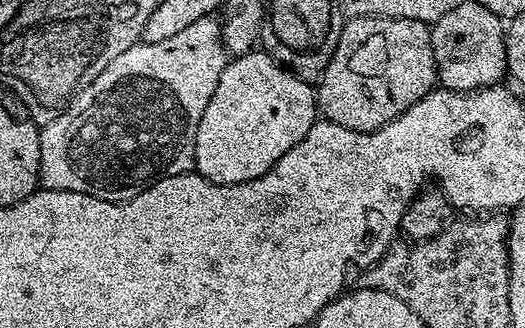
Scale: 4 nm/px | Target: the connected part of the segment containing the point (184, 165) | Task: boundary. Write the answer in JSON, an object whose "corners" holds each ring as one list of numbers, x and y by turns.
{"corners":[[215,18,199,19,194,25,186,25,182,33,174,33,167,41,157,43,135,43,126,53,114,57,98,77,86,88,82,89,68,104,63,113,54,117,54,121,43,124,40,127,40,181,39,186,45,191,58,189,59,191,73,191,74,193,86,193,90,197,98,197,106,201,122,202,123,199,133,199,139,191,144,191,151,183,156,183,166,177,175,175,187,175,196,166,194,157,194,145,198,133,198,121,202,121,202,113,206,113,206,105,210,105,210,97,214,97,214,89,218,85,218,77,222,77,222,69,228,63,230,55,221,42,221,24]]}

